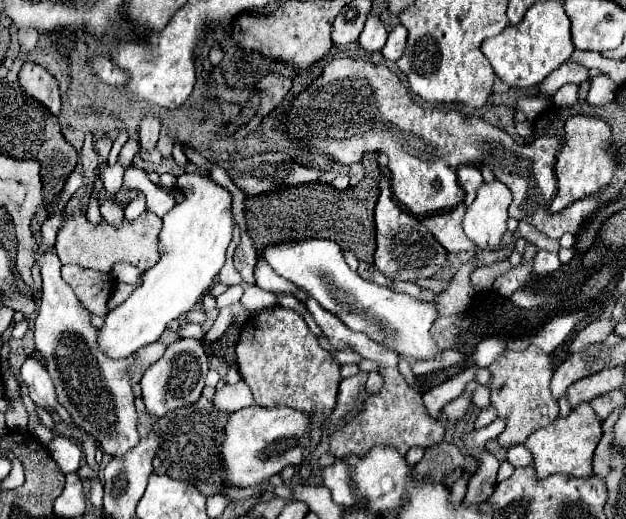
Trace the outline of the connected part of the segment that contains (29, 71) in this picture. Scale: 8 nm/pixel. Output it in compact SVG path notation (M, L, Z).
M25 63L19 71L19 85L41 101L53 115L61 113L61 91L57 79L37 63Z

